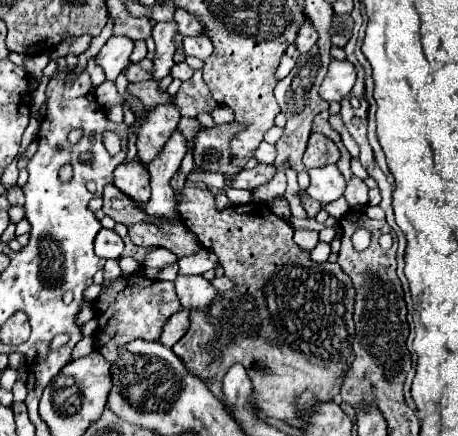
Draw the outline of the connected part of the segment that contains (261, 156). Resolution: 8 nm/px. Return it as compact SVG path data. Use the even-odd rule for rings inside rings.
M262 140L260 146L258 146L256 152L254 152L254 160L256 160L258 164L268 164L268 166L272 166L272 164L274 164L274 158L276 158L276 148Z

